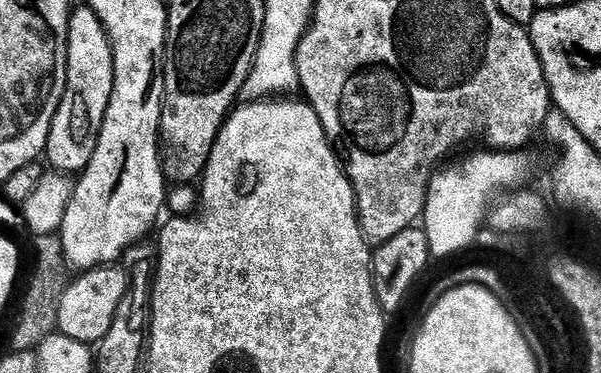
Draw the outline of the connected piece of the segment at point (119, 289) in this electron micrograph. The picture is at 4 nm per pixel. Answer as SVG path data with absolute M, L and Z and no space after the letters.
M118 264L101 265L98 269L88 269L78 274L79 278L68 284L67 290L61 295L59 304L58 332L63 333L69 339L77 339L77 343L95 347L100 341L109 335L109 327L113 327L113 319L119 313L121 303L127 298L129 292L129 276L123 269L118 269Z

